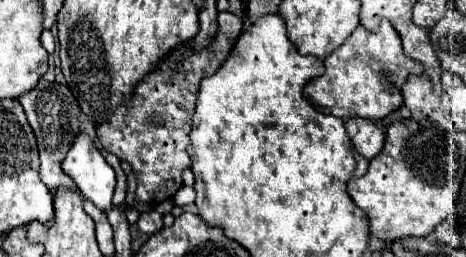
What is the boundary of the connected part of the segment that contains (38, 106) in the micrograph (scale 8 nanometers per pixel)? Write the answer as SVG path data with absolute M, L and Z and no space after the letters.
M45 79L39 81L37 87L33 87L31 91L27 91L25 95L19 97L19 103L27 115L29 125L33 127L33 133L37 137L37 145L39 145L39 157L41 157L41 181L49 187L49 189L57 189L59 185L71 187L75 189L73 179L61 169L61 161L65 159L67 151L71 149L75 137L81 133L79 129L79 115L81 115L81 107L77 105L77 99L73 97L71 89L63 83L49 83Z

